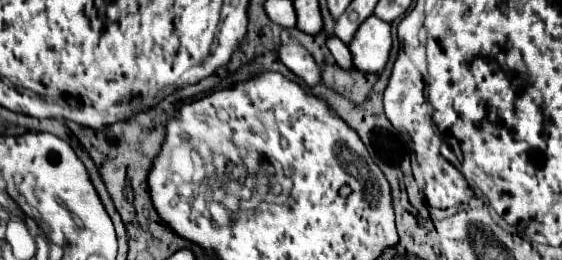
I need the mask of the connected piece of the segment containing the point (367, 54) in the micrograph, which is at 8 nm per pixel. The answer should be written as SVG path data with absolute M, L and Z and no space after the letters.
M370 16L348 46L352 50L354 68L364 72L382 72L392 48L390 24L378 16Z

